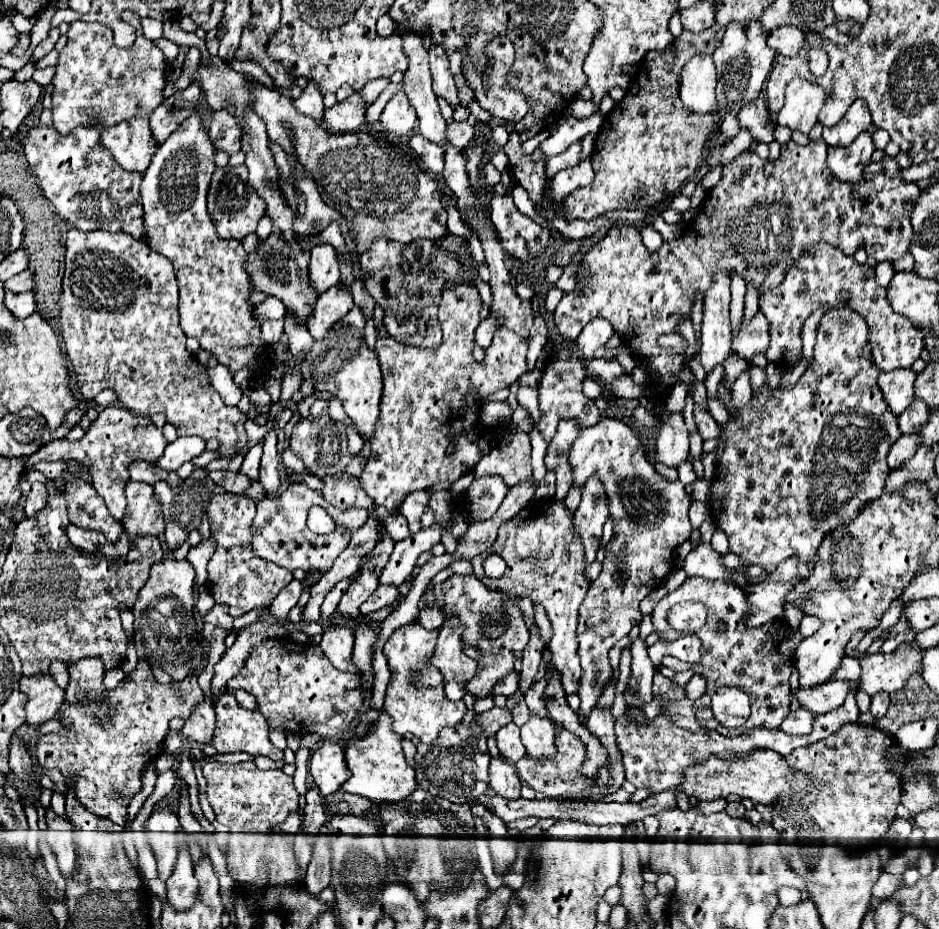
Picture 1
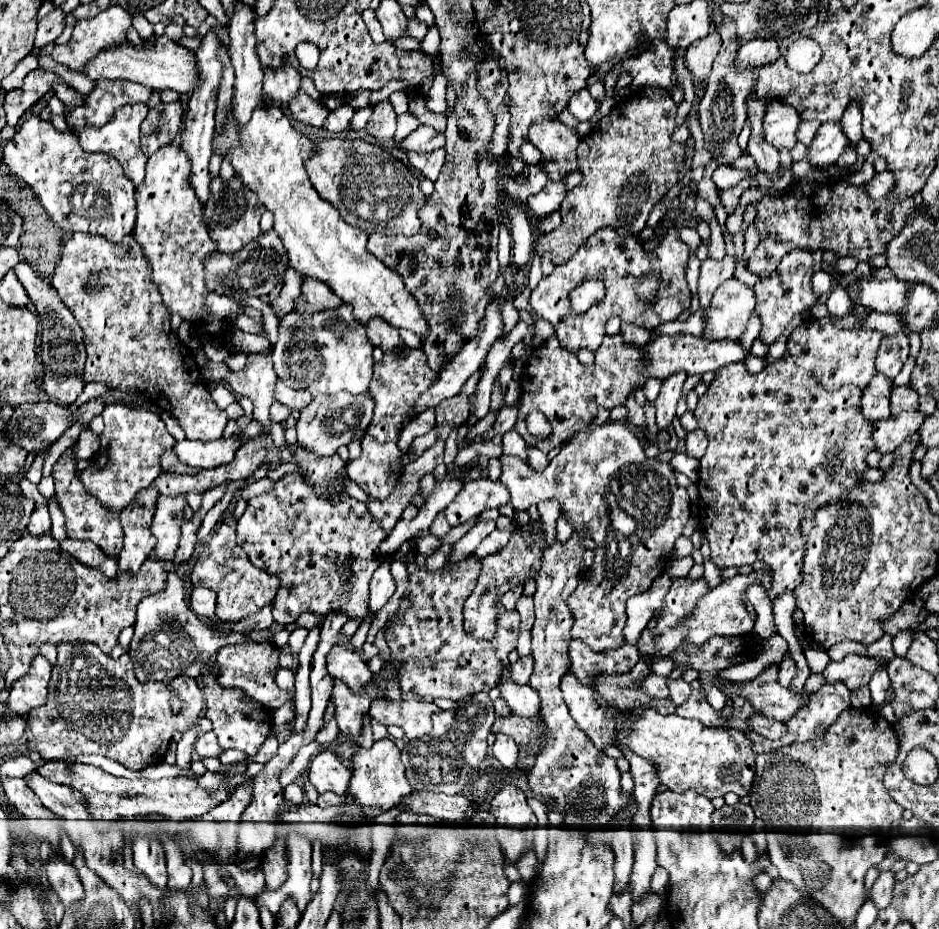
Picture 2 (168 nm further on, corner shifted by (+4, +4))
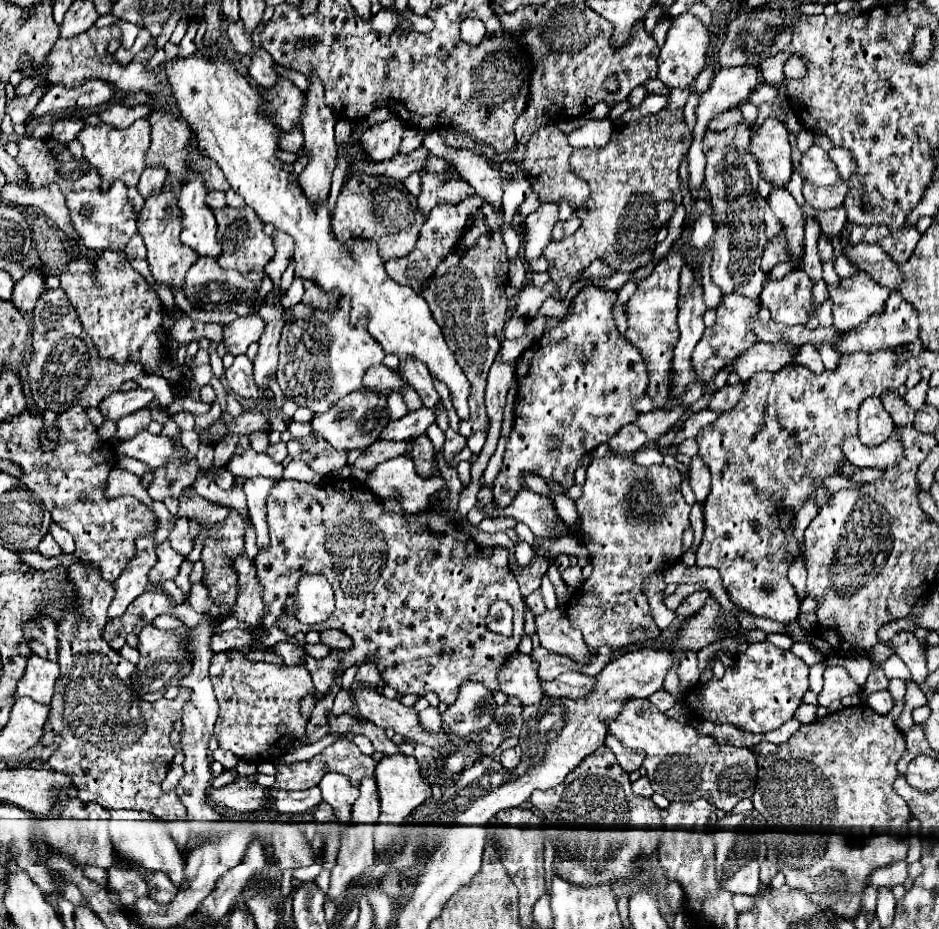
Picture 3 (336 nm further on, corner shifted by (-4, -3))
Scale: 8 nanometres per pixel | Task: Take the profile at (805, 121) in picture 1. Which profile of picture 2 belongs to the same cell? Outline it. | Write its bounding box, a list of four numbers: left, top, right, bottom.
[764,101,800,149]

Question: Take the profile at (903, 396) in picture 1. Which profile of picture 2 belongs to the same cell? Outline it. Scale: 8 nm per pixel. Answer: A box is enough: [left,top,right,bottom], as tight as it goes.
[862,373,894,423]

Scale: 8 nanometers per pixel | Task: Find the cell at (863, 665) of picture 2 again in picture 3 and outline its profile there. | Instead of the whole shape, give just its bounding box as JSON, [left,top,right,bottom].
[818,666,860,706]

